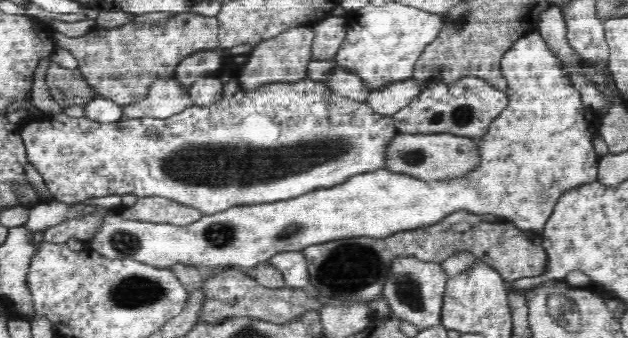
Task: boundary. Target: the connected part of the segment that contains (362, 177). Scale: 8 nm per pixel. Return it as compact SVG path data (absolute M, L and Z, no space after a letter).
M538 32L528 33L522 38L518 38L514 42L510 50L506 50L501 60L501 71L504 75L504 79L507 82L507 105L502 112L491 120L490 126L487 126L486 134L483 134L480 139L476 140L479 148L479 162L476 164L475 169L467 171L465 175L455 176L453 179L438 179L435 181L426 182L419 178L414 178L413 175L409 174L398 174L394 171L388 170L385 167L379 168L378 170L366 171L362 174L355 174L350 178L347 178L344 182L338 183L336 186L322 187L316 190L312 190L310 193L302 194L297 198L290 198L289 200L282 200L279 202L270 202L265 205L243 205L224 210L223 212L216 214L208 214L202 216L200 220L187 226L173 226L166 223L152 223L152 222L140 222L133 219L125 219L124 211L116 211L116 209L106 209L102 206L84 206L84 204L77 203L64 203L61 201L51 201L46 203L33 204L30 207L30 216L26 220L25 227L30 233L39 233L50 229L51 227L57 226L65 221L71 220L85 220L86 217L96 216L100 218L100 226L96 232L94 238L90 240L88 246L100 255L105 255L108 259L136 259L137 262L148 263L149 266L161 267L164 269L172 270L174 264L184 264L185 266L202 265L205 267L224 267L224 269L239 268L246 270L248 268L254 268L259 264L268 264L270 260L276 255L276 252L282 253L283 251L304 251L306 247L333 241L342 238L355 238L355 237L370 237L370 238L385 238L390 237L392 234L400 233L403 231L410 231L415 229L421 229L422 227L428 227L438 222L441 222L446 216L456 213L460 210L466 210L472 214L496 214L500 218L508 218L512 220L512 224L519 230L534 231L538 234L542 234L545 225L549 222L550 216L557 206L557 203L561 201L562 196L573 189L579 189L581 186L589 185L591 182L597 180L598 176L598 164L600 158L594 151L593 140L599 135L599 126L601 124L594 124L594 118L590 118L590 108L586 108L580 100L580 93L575 89L575 86L569 80L569 74L563 69L563 62L548 48L544 39Z

